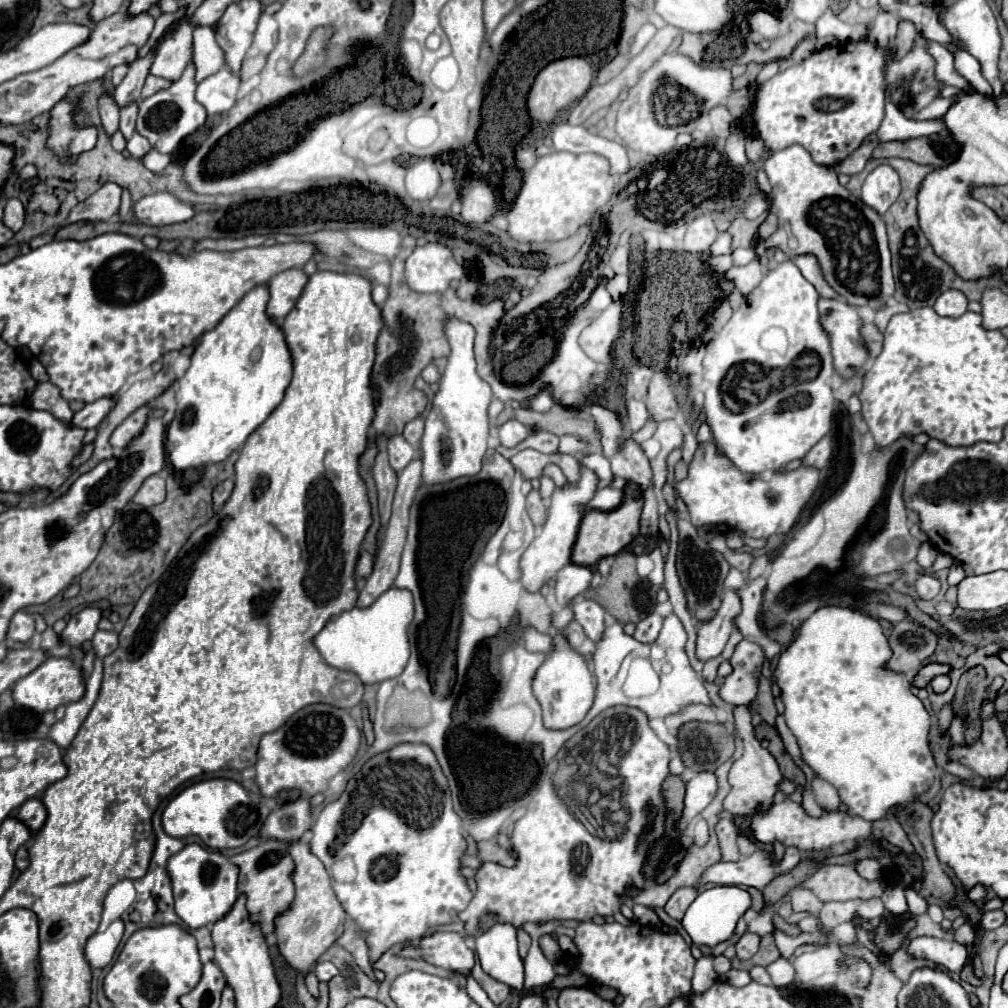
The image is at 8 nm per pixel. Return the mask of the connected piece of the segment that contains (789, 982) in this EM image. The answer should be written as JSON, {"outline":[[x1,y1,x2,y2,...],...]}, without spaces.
{"outline":[[779,958,777,962,773,962,771,966,767,966,767,972,771,974,771,980,777,988,787,988,787,986,793,986,795,984,795,970,791,966,789,960,785,958]]}

